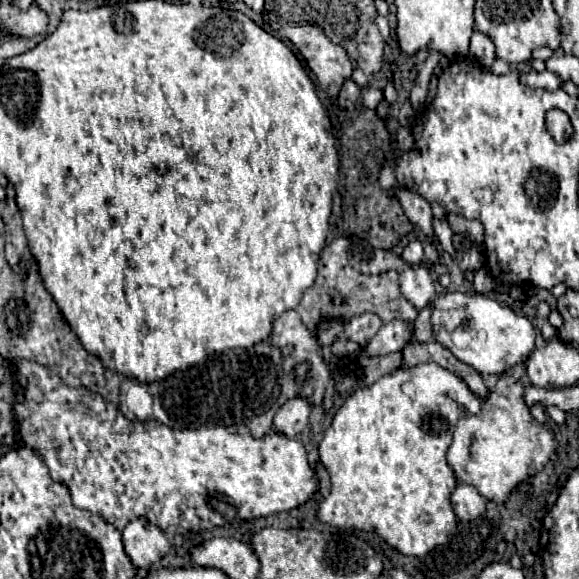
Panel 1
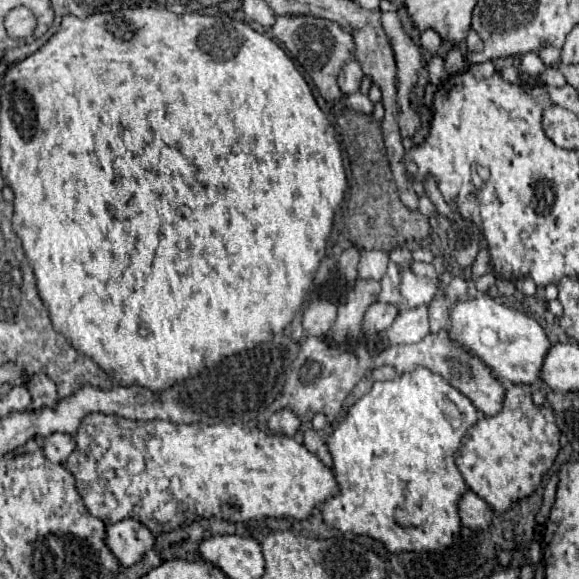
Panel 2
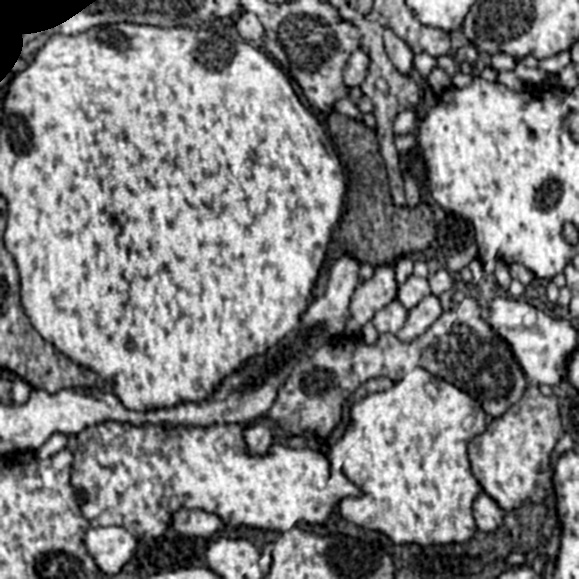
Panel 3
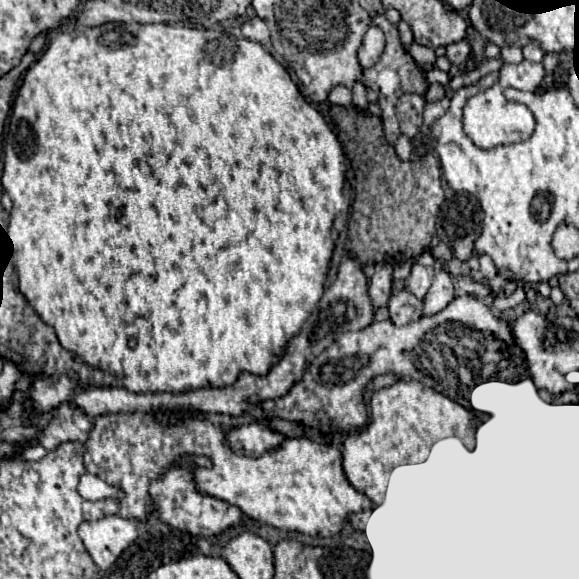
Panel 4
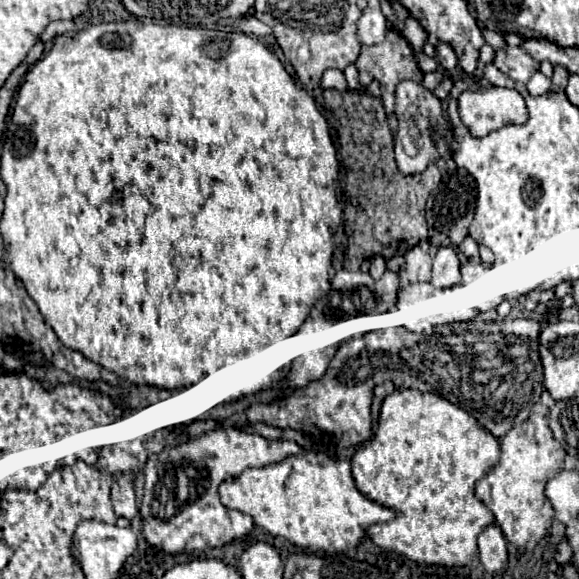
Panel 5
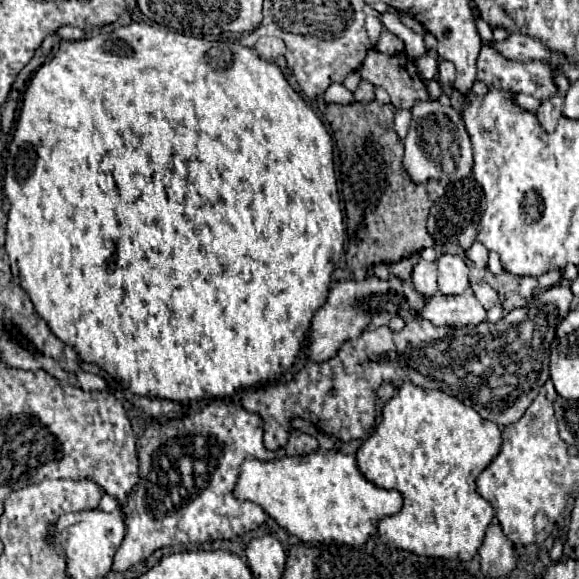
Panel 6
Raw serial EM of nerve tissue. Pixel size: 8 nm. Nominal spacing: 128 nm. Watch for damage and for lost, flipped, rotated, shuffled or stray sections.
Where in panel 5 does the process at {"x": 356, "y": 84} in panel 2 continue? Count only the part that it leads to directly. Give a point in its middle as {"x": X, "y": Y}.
{"x": 372, "y": 28}

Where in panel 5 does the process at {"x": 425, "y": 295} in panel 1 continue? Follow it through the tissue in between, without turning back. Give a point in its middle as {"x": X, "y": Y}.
{"x": 417, "y": 265}

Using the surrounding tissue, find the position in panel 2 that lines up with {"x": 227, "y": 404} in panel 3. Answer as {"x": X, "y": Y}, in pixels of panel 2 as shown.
{"x": 232, "y": 397}

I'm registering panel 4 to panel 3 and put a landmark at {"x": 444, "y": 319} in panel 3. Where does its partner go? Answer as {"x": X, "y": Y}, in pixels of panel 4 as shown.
{"x": 449, "y": 312}

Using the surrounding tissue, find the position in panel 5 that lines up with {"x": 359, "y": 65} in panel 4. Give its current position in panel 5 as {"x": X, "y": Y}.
{"x": 353, "y": 50}

